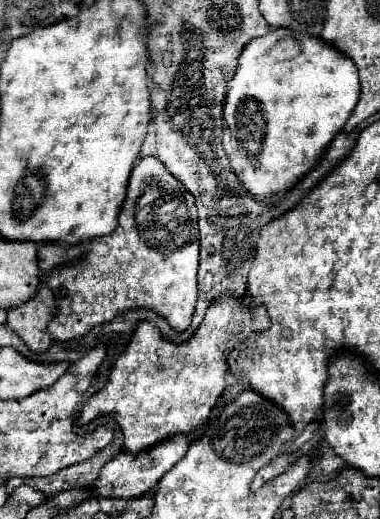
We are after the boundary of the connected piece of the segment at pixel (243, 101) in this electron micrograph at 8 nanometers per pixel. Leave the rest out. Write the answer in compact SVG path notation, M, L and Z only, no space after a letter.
M271 31L265 37L253 39L243 49L237 73L227 87L223 105L223 119L227 123L223 125L225 155L237 179L245 185L245 191L267 205L279 203L277 197L285 197L285 193L319 163L360 98L359 74L353 61L337 53L325 41L315 37L285 37L281 31Z

